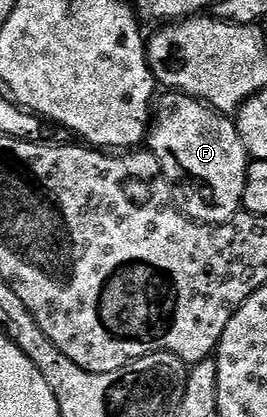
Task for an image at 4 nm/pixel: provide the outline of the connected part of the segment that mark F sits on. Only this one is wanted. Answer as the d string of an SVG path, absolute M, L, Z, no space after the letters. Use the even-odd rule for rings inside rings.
M165 92L159 98L146 145L158 159L164 178L175 186L174 200L190 220L221 225L241 212L250 158L231 116L185 93Z

